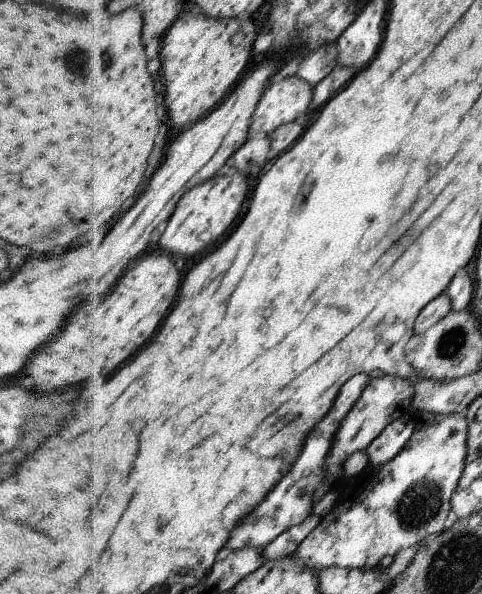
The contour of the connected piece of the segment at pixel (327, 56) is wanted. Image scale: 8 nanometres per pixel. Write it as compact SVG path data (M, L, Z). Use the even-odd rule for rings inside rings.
M327 42L313 50L296 72L317 87L329 73L333 73L337 65L337 53L337 42Z

